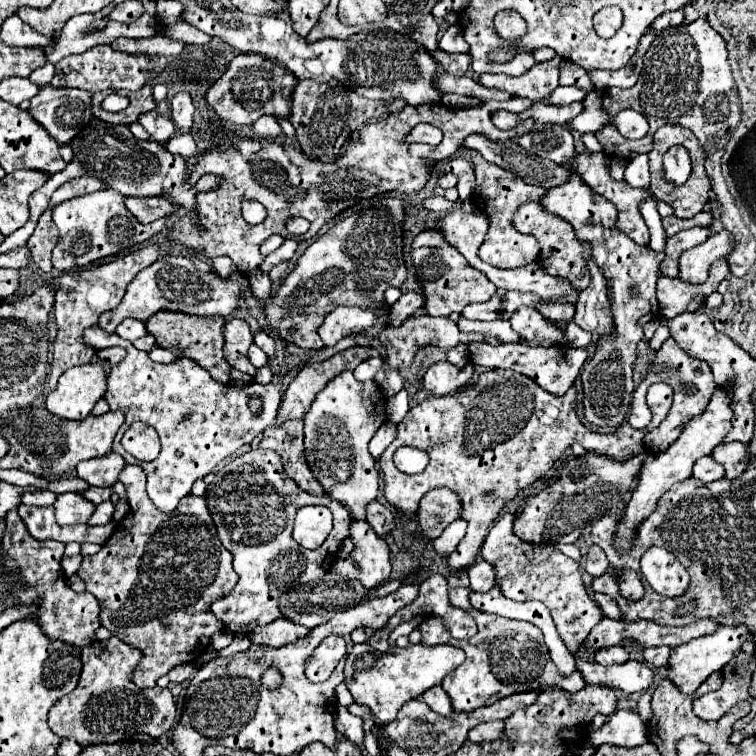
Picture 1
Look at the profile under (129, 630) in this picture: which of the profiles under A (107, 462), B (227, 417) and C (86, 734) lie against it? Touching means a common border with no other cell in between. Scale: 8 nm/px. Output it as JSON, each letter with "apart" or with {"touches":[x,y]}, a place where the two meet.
{"A":{"touches":[119,472]},"B":{"touches":[151,499]},"C":{"touches":[130,646]}}

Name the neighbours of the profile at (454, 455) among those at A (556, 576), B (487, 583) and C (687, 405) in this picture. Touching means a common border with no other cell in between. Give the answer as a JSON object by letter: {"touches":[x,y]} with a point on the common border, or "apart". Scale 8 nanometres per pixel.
{"A":{"touches":[486,535]},"B":{"touches":[473,564]},"C":{"touches":[667,412]}}

